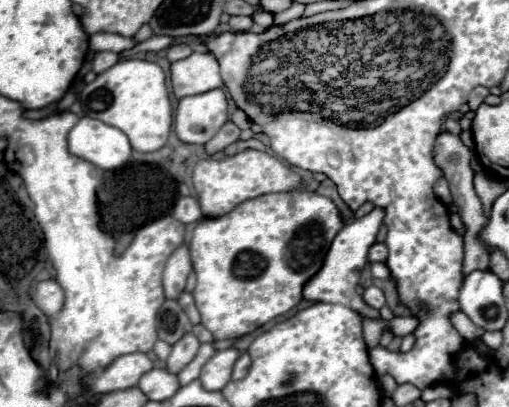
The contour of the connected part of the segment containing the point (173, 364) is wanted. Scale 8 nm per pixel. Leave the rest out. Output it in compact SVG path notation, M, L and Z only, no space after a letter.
M193 333L181 337L181 339L173 345L173 351L171 351L169 359L165 361L165 363L167 363L167 371L177 375L183 367L187 367L187 365L195 359L195 355L197 355L197 351L199 351L199 345L201 345L201 343L199 343L199 339L197 339Z

